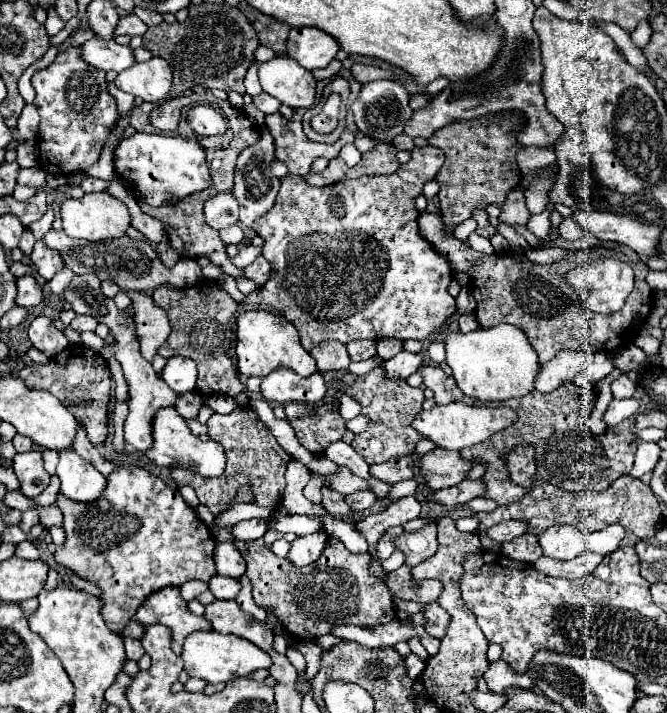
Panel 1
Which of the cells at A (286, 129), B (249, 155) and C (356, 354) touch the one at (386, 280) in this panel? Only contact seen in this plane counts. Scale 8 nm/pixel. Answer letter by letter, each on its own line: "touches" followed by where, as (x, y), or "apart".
A: touches (296, 175)
B: touches (271, 207)
C: touches (361, 338)

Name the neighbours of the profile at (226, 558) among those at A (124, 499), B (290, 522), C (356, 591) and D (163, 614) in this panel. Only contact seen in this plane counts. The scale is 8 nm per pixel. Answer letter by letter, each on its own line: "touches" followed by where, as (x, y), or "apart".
A: touches (213, 559)
B: apart
C: touches (241, 556)
D: apart

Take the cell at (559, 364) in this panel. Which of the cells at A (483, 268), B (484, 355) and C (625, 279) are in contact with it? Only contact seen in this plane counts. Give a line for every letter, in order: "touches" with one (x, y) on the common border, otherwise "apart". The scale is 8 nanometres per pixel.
A: touches (566, 348)
B: touches (535, 377)
C: apart

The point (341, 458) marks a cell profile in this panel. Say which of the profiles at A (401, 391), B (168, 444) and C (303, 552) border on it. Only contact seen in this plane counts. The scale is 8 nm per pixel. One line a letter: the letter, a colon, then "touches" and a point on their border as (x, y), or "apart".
A: touches (359, 454)
B: apart
C: apart

